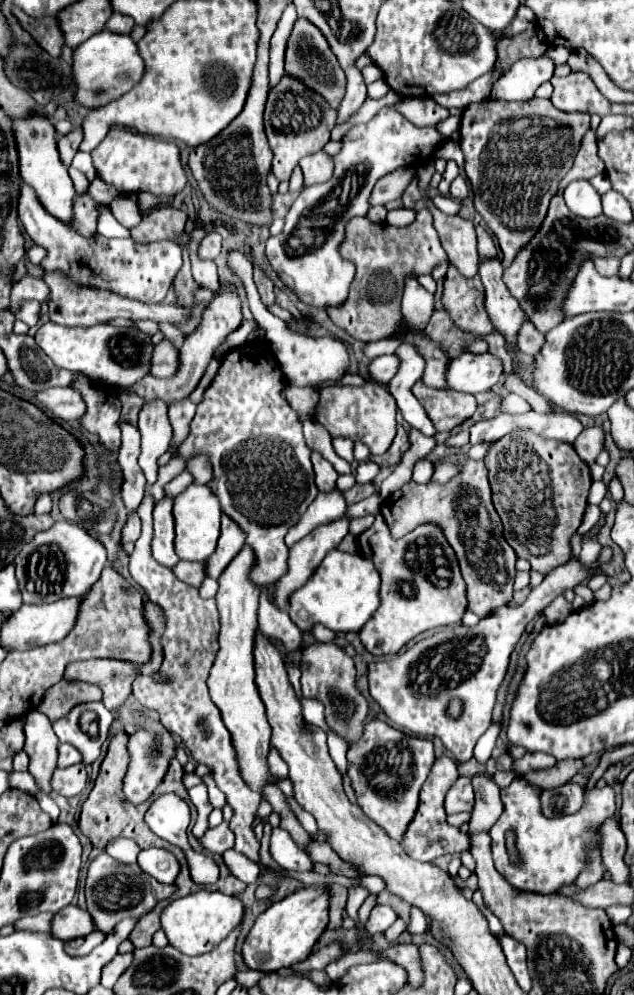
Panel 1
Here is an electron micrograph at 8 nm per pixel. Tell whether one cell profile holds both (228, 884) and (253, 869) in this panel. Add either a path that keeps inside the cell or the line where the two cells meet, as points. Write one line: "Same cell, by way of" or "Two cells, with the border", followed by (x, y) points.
Two cells, with the border (222, 855), (227, 868), (239, 880), (248, 885)

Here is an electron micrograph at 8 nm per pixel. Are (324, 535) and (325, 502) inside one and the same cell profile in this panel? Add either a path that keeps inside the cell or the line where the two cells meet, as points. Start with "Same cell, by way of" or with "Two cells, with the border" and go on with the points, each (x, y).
Two cells, with the border (290, 547), (301, 540), (301, 538), (307, 536), (307, 534), (310, 534), (314, 529), (323, 524), (330, 524), (332, 521), (342, 518), (346, 513)

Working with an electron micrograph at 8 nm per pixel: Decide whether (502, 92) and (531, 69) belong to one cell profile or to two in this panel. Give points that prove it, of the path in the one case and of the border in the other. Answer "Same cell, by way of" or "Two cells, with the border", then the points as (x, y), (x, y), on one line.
Same cell, by way of (516, 83)

